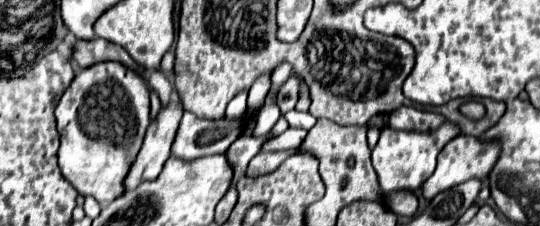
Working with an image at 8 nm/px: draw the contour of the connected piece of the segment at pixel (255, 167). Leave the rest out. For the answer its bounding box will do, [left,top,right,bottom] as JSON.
[248,152,286,176]

